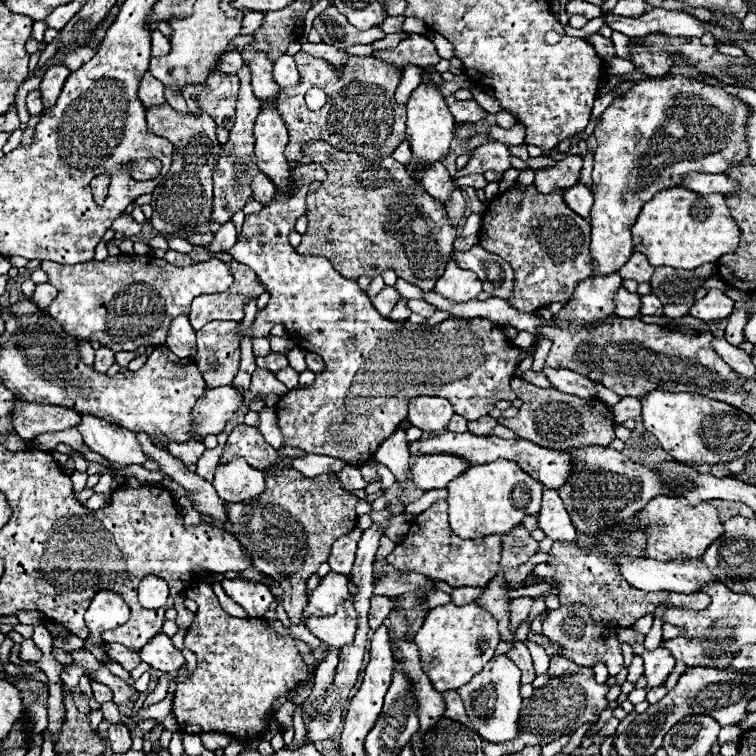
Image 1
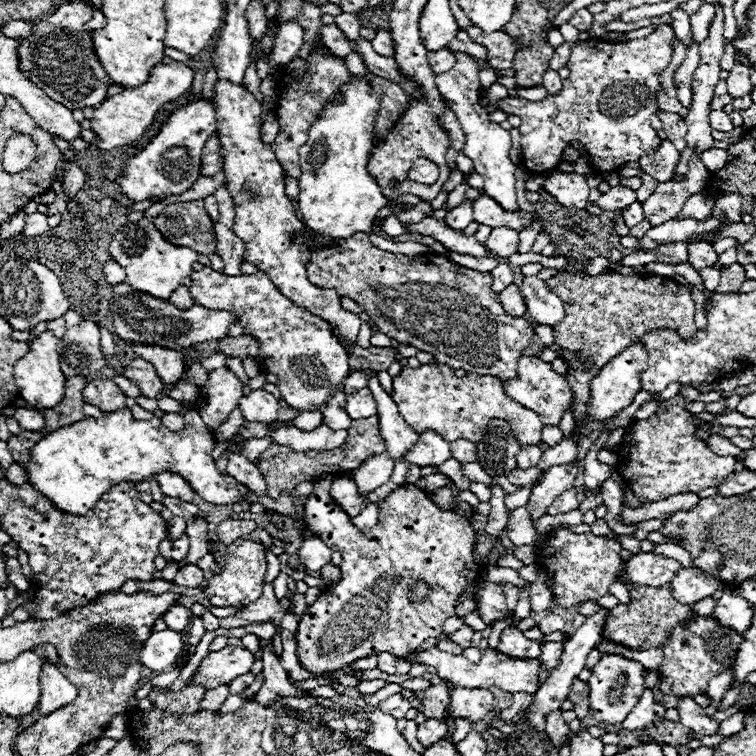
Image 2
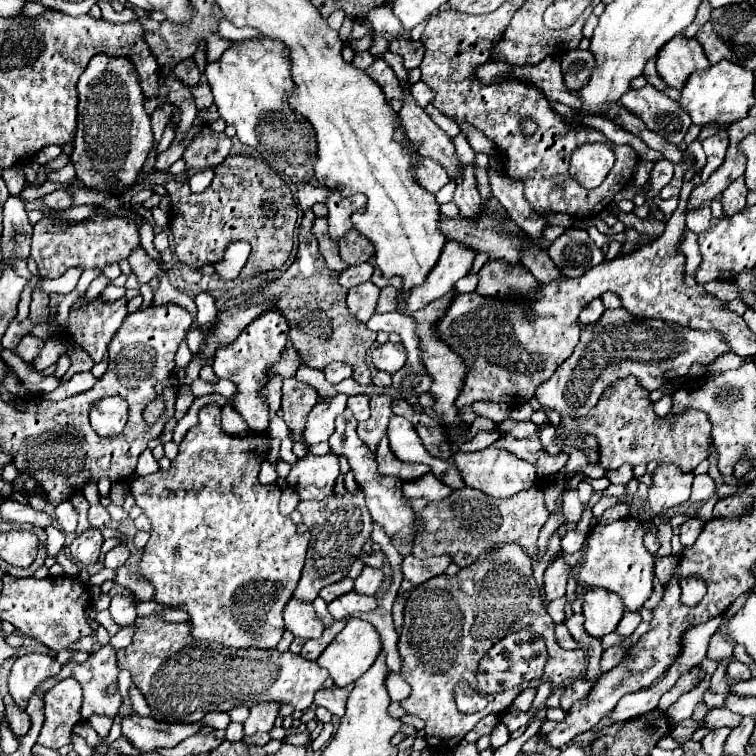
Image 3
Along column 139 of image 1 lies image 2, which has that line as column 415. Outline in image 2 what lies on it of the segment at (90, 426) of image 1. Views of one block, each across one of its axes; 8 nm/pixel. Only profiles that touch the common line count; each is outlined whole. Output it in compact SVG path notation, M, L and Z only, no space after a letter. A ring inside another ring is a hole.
M426 430L418 434L416 444L404 454L402 462L412 462L418 466L440 466L448 458L450 458L450 444L434 430Z

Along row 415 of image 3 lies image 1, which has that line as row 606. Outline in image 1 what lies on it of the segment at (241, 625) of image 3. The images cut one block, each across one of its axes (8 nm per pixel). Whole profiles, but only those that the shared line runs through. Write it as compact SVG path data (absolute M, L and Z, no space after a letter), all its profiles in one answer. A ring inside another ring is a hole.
M194 584L186 592L198 604L196 618L186 632L184 646L198 656L198 666L192 676L178 684L174 692L172 714L178 720L178 726L184 734L202 734L202 732L222 732L226 736L238 738L242 742L256 740L268 732L268 722L272 720L272 702L280 696L292 694L302 682L308 680L308 664L302 660L302 654L296 648L296 640L290 636L276 636L266 628L262 618L232 618L218 604L216 594L210 584Z

